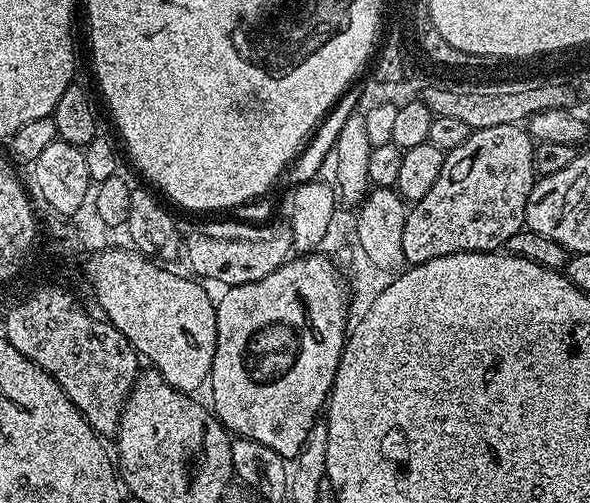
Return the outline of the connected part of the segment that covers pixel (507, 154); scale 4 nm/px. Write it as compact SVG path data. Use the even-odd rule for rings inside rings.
M520 124L483 127L470 132L459 147L448 150L439 171L439 179L423 199L412 202L405 214L403 255L409 265L421 265L427 259L452 253L488 253L505 247L525 224L525 208L535 184L535 142Z

